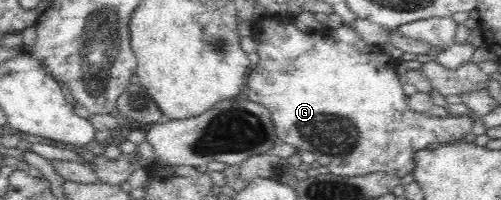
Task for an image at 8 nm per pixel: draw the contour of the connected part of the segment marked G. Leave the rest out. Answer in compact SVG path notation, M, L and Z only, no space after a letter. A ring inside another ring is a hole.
M264 20L260 23L262 33L258 35L258 42L254 45L257 51L259 61L258 64L251 68L246 79L246 90L243 95L254 103L263 105L270 111L271 119L276 129L276 135L281 142L284 142L292 148L295 152L310 151L314 153L315 161L320 165L327 167L330 174L339 175L342 177L360 177L371 173L389 173L398 176L399 178L405 175L410 175L413 171L413 155L417 151L426 149L433 143L450 144L460 142L464 137L468 137L474 129L475 119L472 114L462 114L461 116L435 117L427 113L416 113L414 110L408 108L408 88L404 88L398 79L399 75L396 74L399 60L385 54L379 46L366 44L361 36L353 30L353 28L346 26L343 23L337 30L329 30L324 28L322 31L301 31L296 24L291 21L289 23L282 23L282 21L275 22Z

